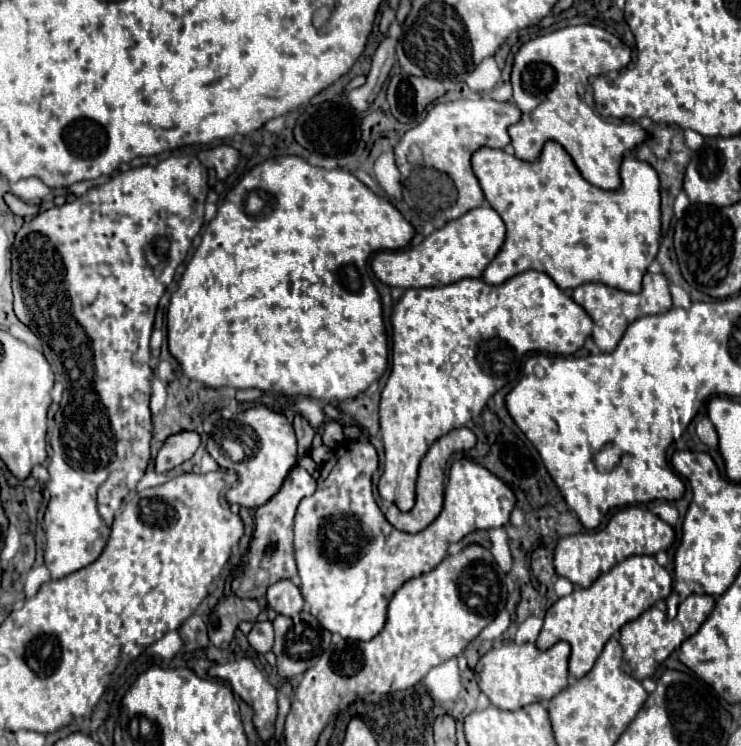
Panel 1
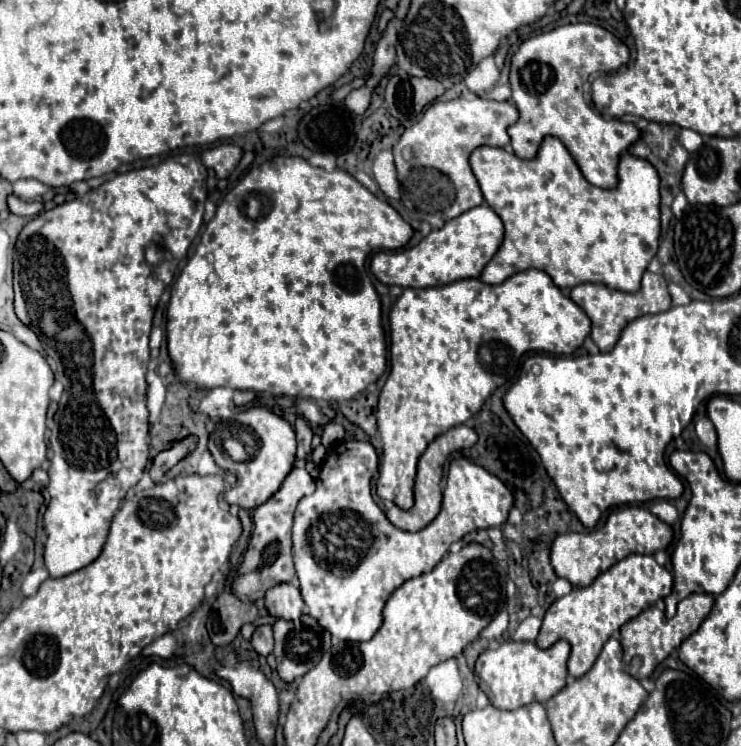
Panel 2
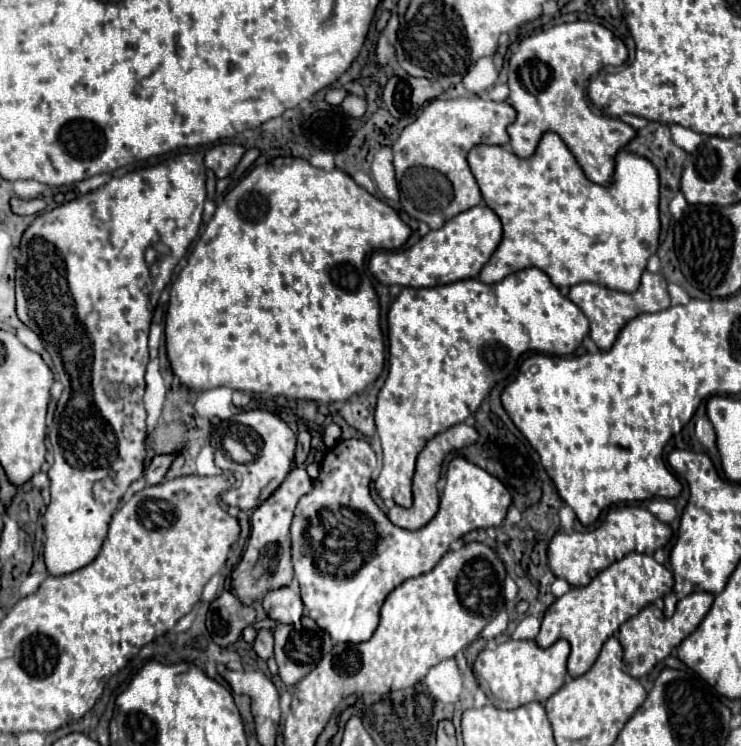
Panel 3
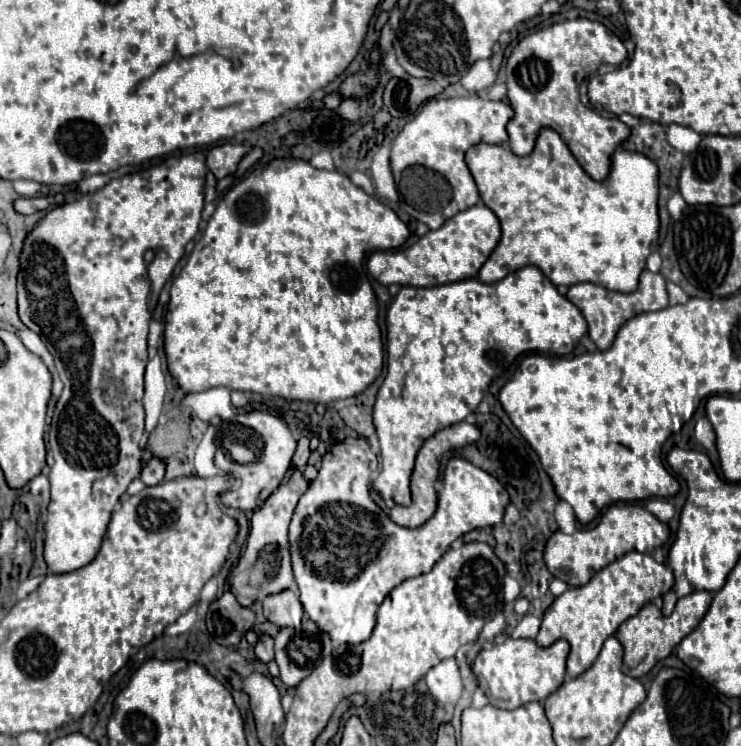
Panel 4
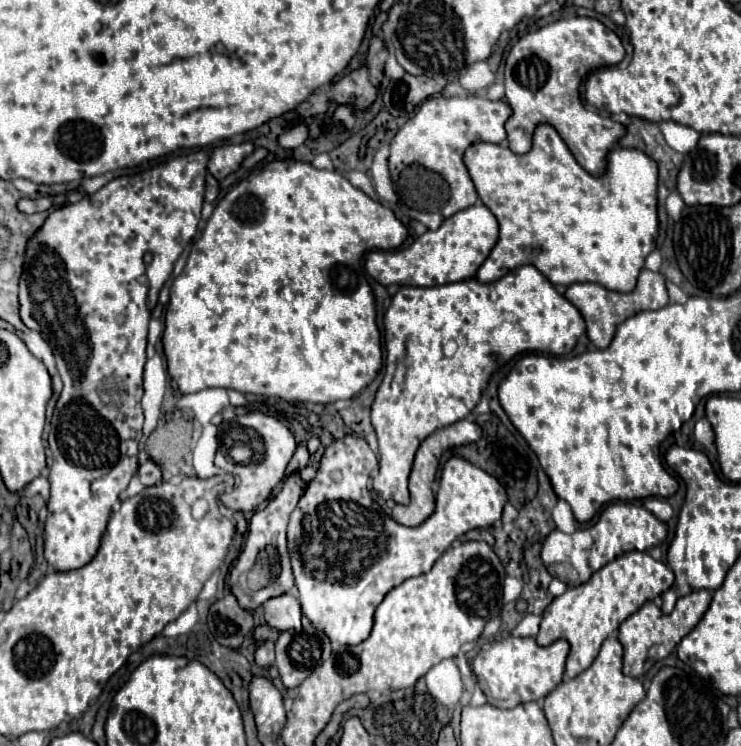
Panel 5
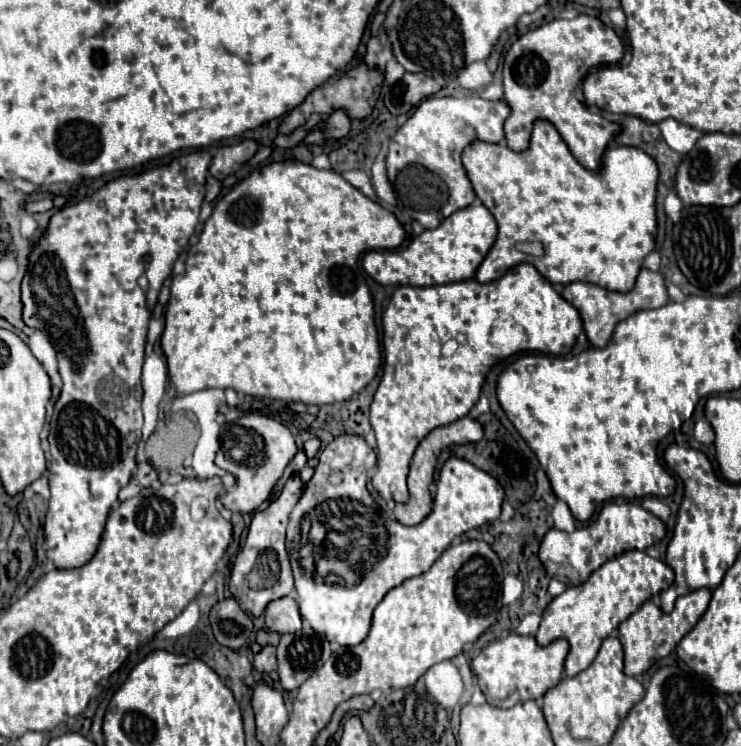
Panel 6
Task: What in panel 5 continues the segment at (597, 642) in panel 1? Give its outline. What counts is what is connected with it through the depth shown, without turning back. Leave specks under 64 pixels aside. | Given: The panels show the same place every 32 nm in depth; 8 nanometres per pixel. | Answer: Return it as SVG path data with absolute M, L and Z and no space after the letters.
M626 552L594 572L588 582L572 586L564 594L556 596L542 614L536 642L546 646L550 640L568 640L570 654L566 658L566 676L574 678L594 662L602 642L612 632L616 632L628 616L632 616L644 602L664 594L672 584L674 572L668 568L667 563L655 560L646 552Z

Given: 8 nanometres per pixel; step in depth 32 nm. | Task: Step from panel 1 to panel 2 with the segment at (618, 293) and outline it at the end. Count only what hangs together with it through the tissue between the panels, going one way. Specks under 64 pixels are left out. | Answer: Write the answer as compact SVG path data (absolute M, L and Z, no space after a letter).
M644 272L642 288L634 294L608 290L606 286L598 286L598 284L578 284L572 288L570 298L588 314L592 322L590 336L602 352L608 352L608 348L616 344L616 336L620 336L620 328L624 328L628 320L634 320L636 316L642 316L644 312L664 312L664 308L670 308L668 284L662 274L652 274L652 272Z

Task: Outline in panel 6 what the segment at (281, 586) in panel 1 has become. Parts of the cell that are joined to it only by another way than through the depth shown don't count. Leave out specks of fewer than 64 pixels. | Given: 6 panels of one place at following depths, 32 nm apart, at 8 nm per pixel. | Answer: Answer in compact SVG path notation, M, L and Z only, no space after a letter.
M286 596L284 600L274 600L266 608L266 628L274 634L294 634L302 628L298 604L292 596Z

